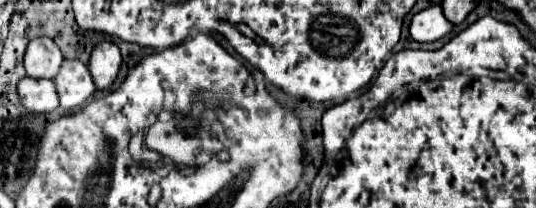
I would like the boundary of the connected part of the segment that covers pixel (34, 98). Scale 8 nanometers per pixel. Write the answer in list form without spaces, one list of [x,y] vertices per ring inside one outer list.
[[[25,75],[17,83],[17,95],[21,105],[35,113],[55,111],[59,107],[59,97],[51,79],[33,79]]]

